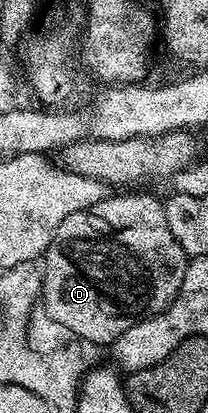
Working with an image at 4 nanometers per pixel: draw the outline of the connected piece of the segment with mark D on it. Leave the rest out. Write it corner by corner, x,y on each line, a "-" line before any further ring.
116,193
111,196
110,201
93,205
91,211
70,213
70,217
66,217
58,225
47,251
42,256
42,274
44,276
44,294
42,298
44,308
47,309
54,321
66,325
66,329
70,329
73,336
85,344
105,343
105,345
111,345
116,342
118,336
126,333
126,329
138,325
144,319
149,319
155,315
163,315
168,310
169,305
178,297
178,293
182,289
182,281
186,277
190,257
182,249
182,245
178,245
178,241
174,241
174,233
170,233
170,225
166,225
163,202
159,198
156,200
152,195
132,194
136,193

